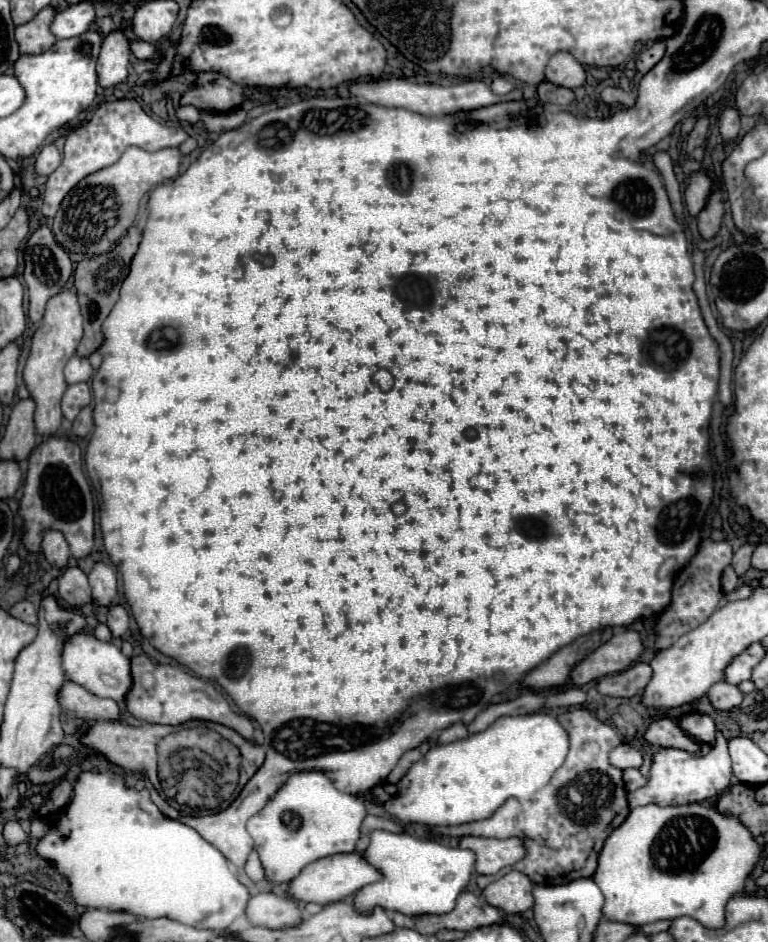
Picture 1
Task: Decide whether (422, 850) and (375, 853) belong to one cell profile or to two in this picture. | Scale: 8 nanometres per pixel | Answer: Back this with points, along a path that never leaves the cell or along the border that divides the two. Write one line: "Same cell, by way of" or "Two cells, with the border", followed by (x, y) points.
Same cell, by way of (398, 848)

